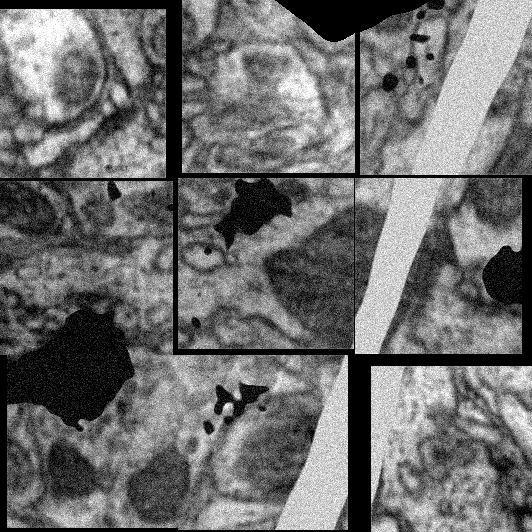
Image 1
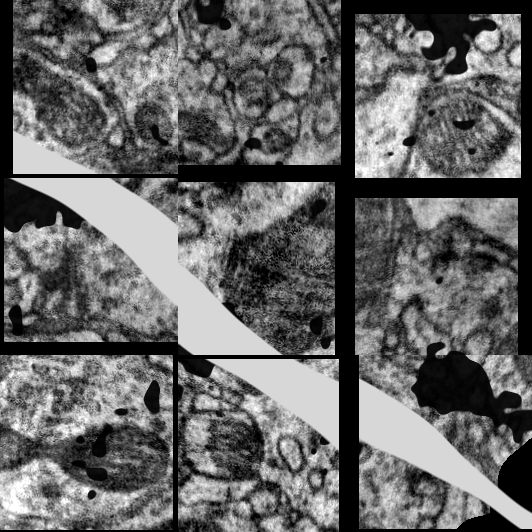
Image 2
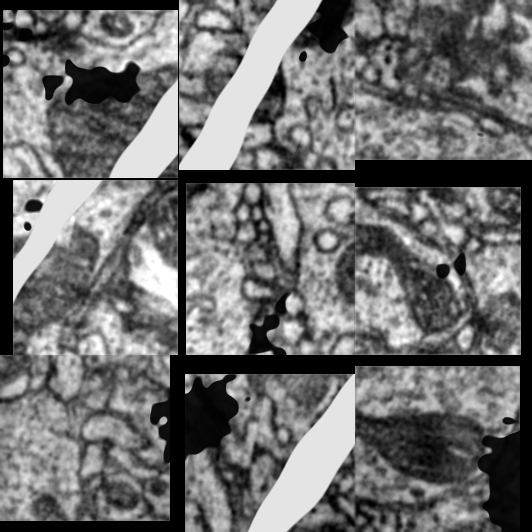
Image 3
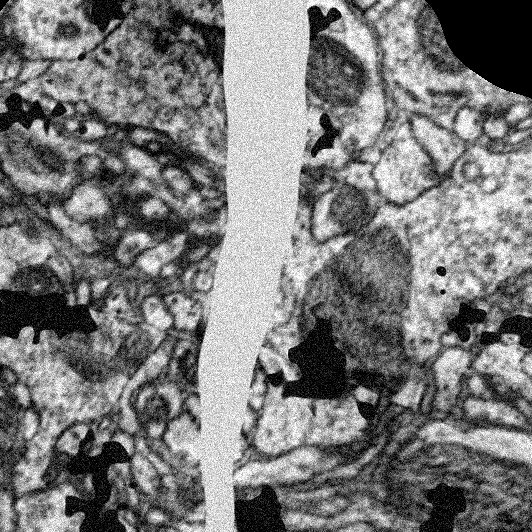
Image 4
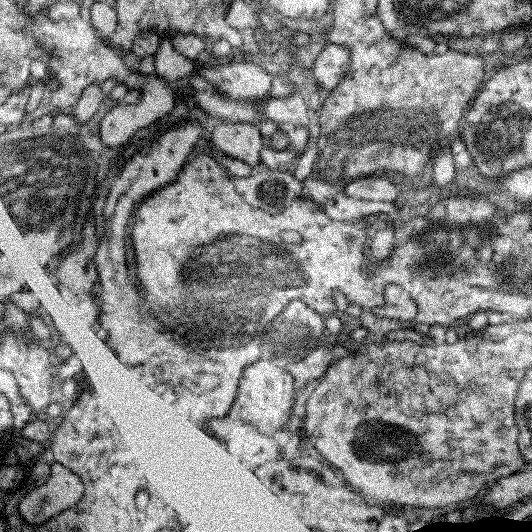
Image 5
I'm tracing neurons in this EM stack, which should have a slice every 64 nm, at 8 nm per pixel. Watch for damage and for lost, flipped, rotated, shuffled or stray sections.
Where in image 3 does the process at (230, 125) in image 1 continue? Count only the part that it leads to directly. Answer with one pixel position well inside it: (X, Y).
(194, 475)

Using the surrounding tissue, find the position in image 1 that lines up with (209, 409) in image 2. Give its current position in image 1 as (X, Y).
(275, 394)

